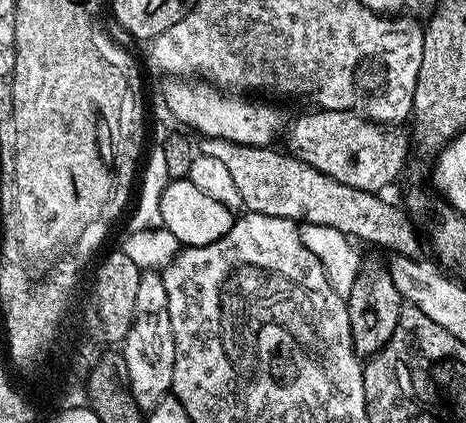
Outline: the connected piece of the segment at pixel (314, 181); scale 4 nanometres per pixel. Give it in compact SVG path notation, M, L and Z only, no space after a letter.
M203 138L201 142L201 154L216 157L216 161L228 168L228 174L240 192L242 207L247 212L284 217L299 225L311 223L332 226L355 240L363 239L378 247L391 247L394 255L421 256L423 240L415 220L401 206L398 208L385 203L381 194L352 189L302 160L295 159L293 154L281 155L274 151L273 146L253 147L227 139Z

